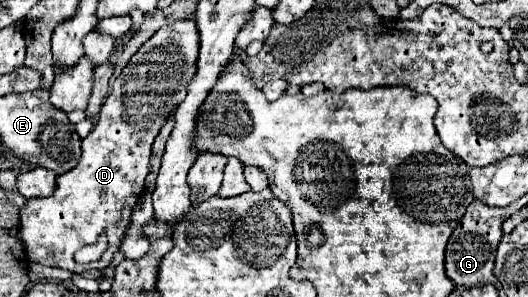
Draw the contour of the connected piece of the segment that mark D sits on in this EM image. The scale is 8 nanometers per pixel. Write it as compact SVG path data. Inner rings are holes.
M177 20L153 34L129 60L129 66L123 68L119 78L113 82L111 94L107 96L105 104L101 106L97 126L93 132L83 140L83 154L71 172L57 176L55 192L47 198L31 198L25 202L25 208L21 210L21 226L19 226L19 238L23 240L25 252L31 262L39 262L43 266L55 266L65 268L71 272L85 272L85 270L105 270L113 254L119 250L121 236L127 230L131 222L131 212L135 204L139 202L141 194L145 192L145 176L149 174L149 158L151 158L151 146L155 136L159 134L159 128L165 124L167 116L181 104L185 98L185 88L193 74L197 72L197 48L199 48L199 32L193 20ZM105 234L109 238L109 248L103 252L99 262L89 264L77 264L73 254L89 244L95 244L97 238Z

